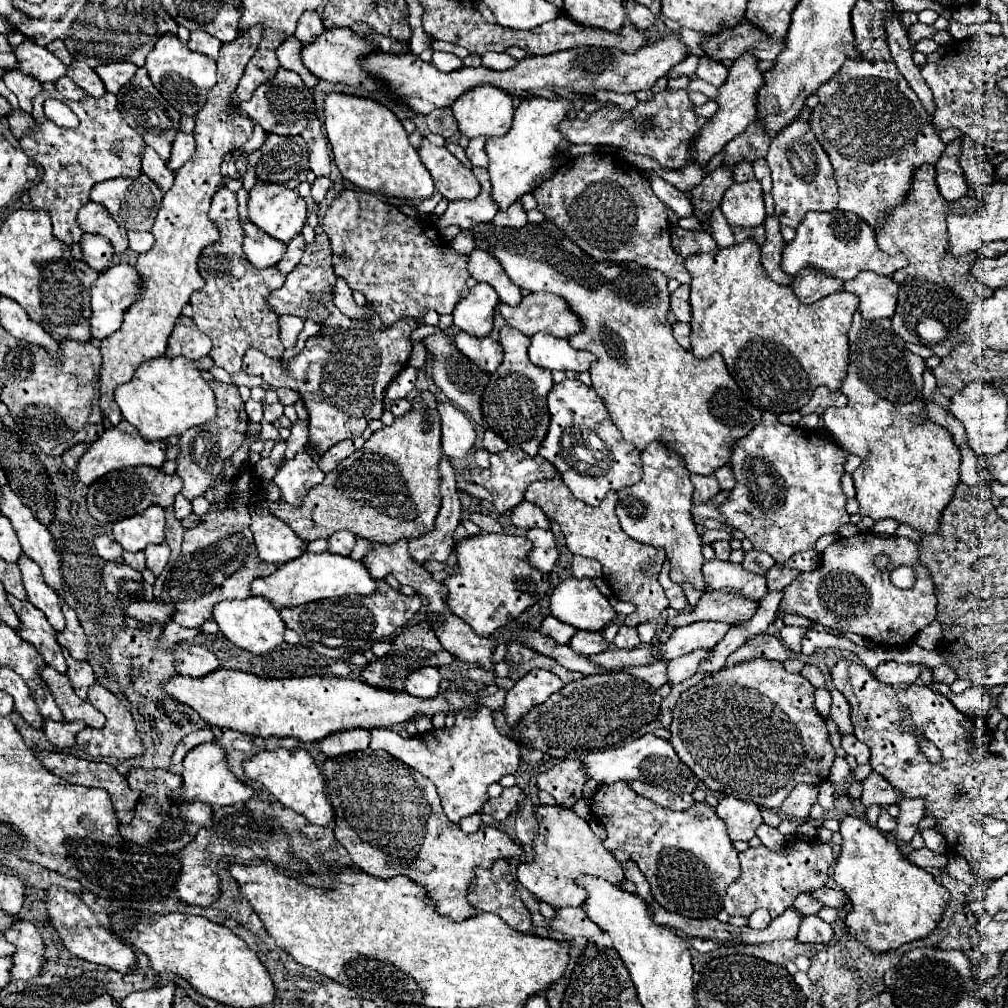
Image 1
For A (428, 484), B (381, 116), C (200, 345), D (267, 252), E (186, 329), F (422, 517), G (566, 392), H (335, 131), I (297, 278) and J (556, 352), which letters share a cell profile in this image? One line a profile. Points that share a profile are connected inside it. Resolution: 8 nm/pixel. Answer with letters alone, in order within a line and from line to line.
A F
B H
C E
D
G
I
J

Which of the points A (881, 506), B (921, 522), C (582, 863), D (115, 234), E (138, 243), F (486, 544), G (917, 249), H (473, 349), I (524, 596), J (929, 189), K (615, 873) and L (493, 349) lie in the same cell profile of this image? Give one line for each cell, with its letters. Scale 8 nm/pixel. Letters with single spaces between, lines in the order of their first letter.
A B
C K
D
E
F I
G J
H L

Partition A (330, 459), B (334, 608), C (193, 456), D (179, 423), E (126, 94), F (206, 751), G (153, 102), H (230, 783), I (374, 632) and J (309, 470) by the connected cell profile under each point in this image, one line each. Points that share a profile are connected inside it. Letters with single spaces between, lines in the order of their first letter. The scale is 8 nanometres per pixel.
A
B I
C
D
E G
F H
J

